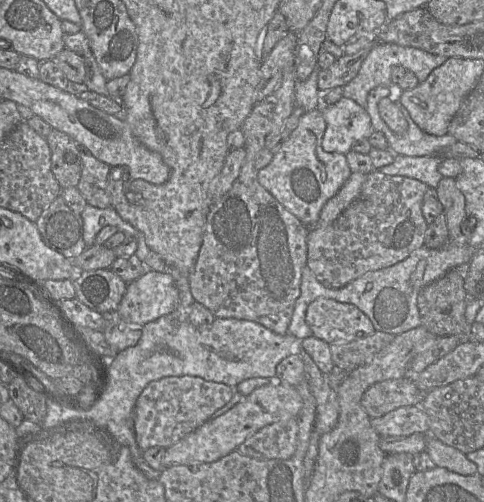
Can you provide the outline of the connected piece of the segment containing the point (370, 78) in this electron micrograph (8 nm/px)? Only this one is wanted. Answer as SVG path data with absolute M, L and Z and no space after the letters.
M376 42L371 46L370 52L363 61L357 75L343 88L343 95L353 99L360 106L366 109L369 92L379 86L393 87L391 81L391 71L394 66L403 66L407 71L413 72L419 83L424 82L430 73L441 66L447 57L434 55L429 52L414 47L406 47L394 43Z

